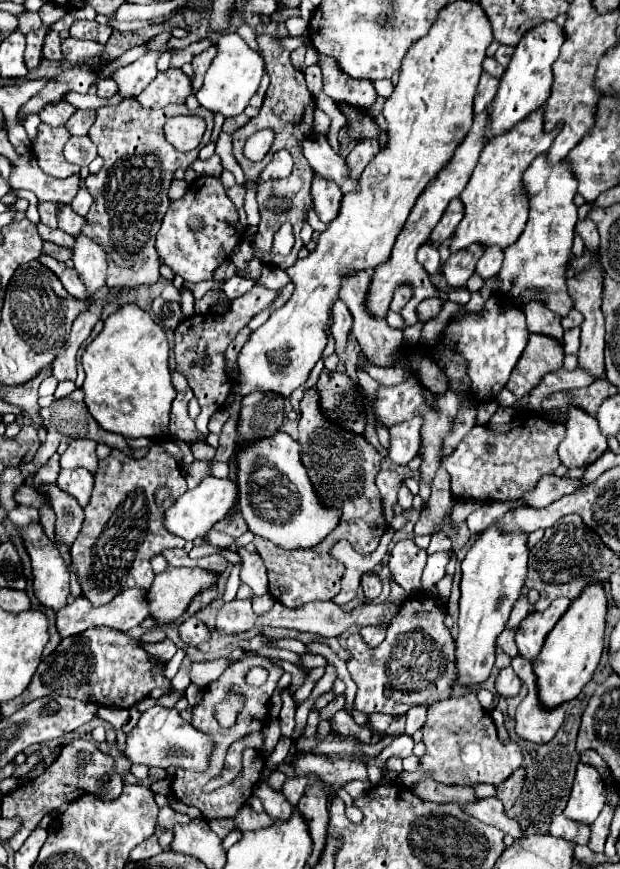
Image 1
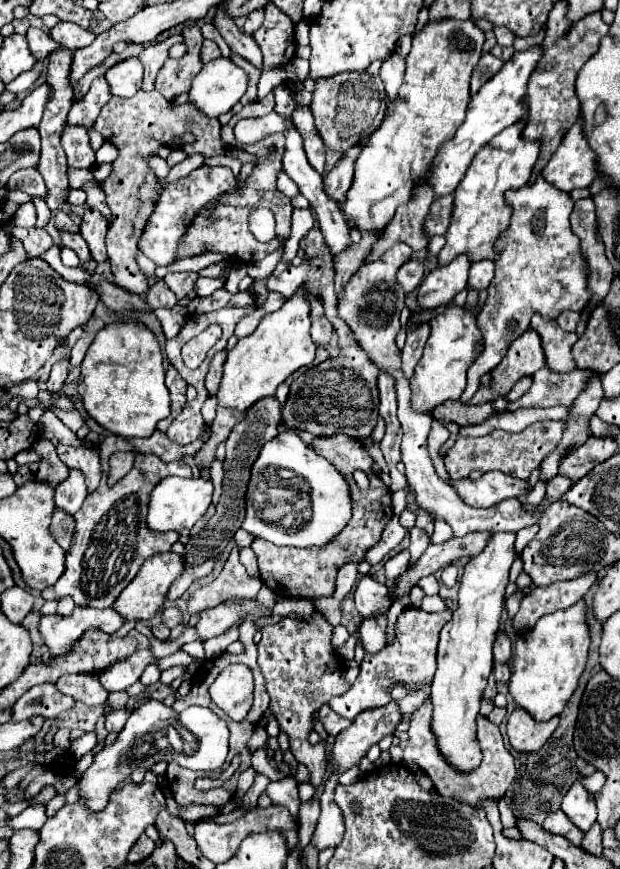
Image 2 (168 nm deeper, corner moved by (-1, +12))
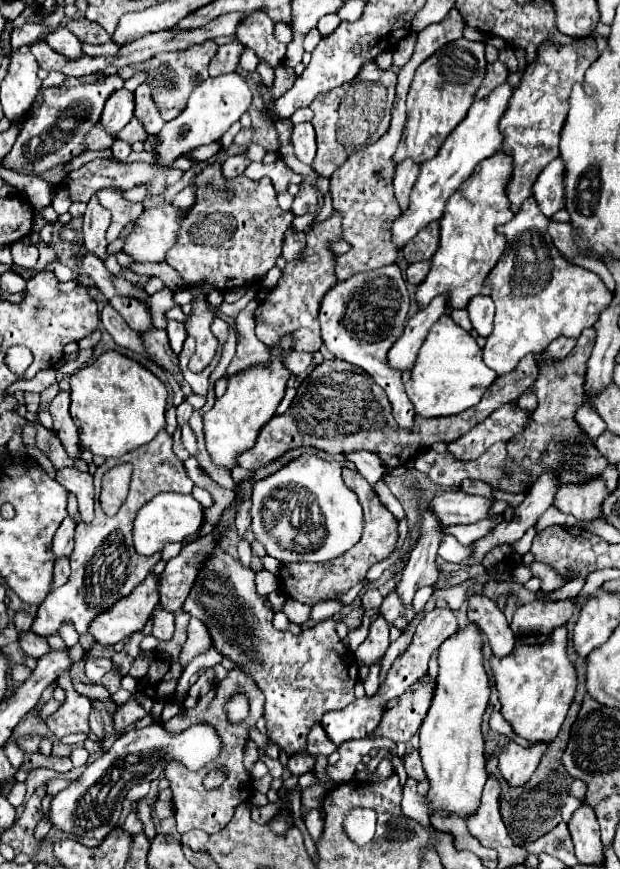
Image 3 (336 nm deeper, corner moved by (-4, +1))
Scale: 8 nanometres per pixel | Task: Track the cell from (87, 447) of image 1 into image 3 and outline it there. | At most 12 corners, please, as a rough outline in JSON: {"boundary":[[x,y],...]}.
{"boundary":[[75,467],[57,481],[77,497],[81,521],[93,521],[93,477]]}

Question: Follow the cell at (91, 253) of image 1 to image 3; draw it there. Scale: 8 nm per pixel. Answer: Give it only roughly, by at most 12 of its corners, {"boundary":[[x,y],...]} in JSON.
{"boundary":[[91,197],[83,215],[83,245],[105,257],[111,213]]}

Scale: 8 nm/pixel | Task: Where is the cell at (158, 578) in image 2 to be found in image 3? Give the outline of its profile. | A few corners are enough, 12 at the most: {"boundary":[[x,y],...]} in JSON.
{"boundary":[[149,575],[91,621],[99,645],[115,645],[145,627],[159,593]]}

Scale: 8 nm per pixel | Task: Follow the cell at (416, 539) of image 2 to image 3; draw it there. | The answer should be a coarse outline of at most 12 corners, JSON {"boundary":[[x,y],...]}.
{"boundary":[[381,663],[371,667],[365,681],[365,695],[379,689]]}

